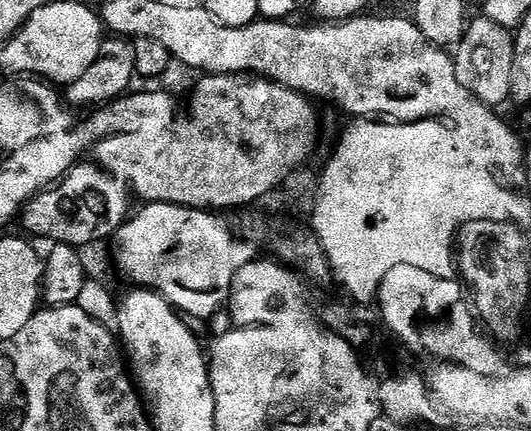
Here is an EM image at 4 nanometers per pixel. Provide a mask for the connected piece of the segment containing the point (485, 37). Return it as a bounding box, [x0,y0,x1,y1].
[454,16,514,108]

